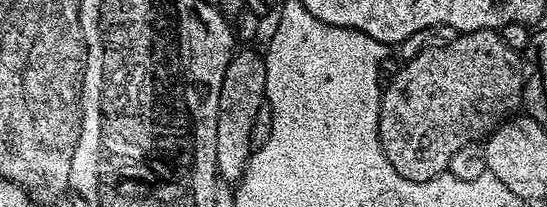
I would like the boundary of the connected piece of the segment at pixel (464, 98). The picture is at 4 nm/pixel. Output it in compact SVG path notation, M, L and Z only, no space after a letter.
M481 30L453 35L449 44L436 44L421 50L398 70L394 83L380 97L380 145L386 158L414 182L426 182L445 175L450 158L462 146L483 141L492 135L521 107L524 98L524 65L521 53L501 38L499 31Z

